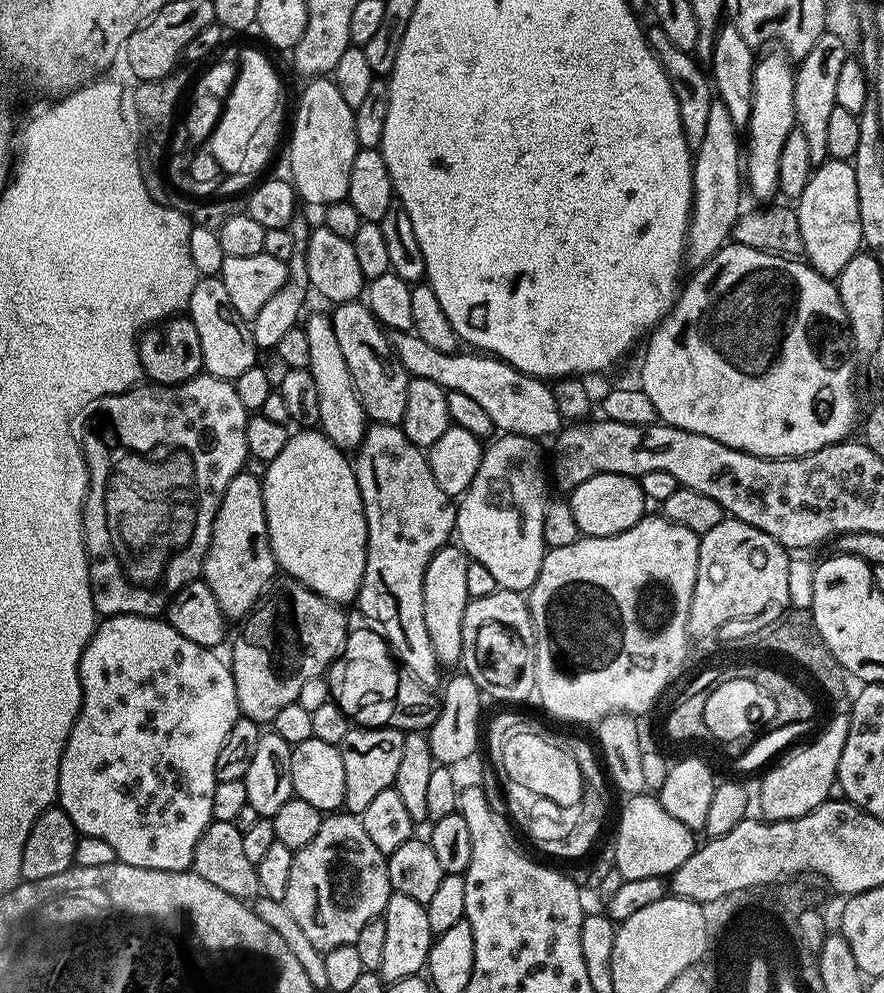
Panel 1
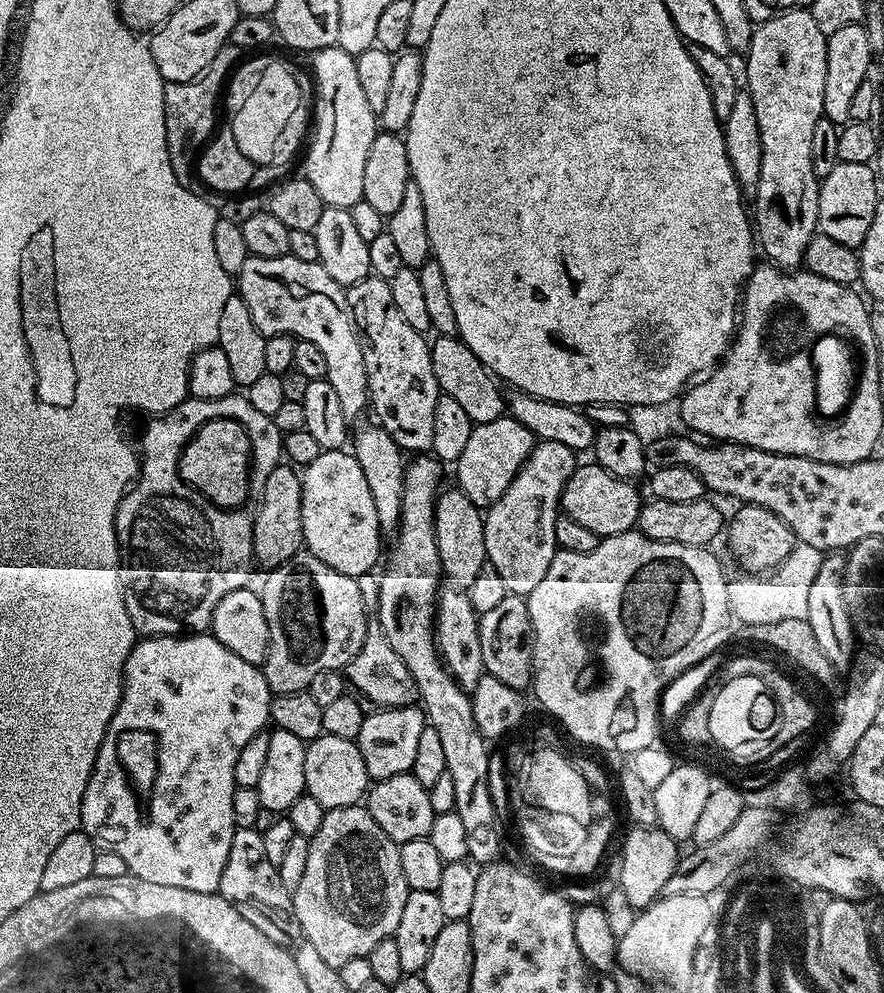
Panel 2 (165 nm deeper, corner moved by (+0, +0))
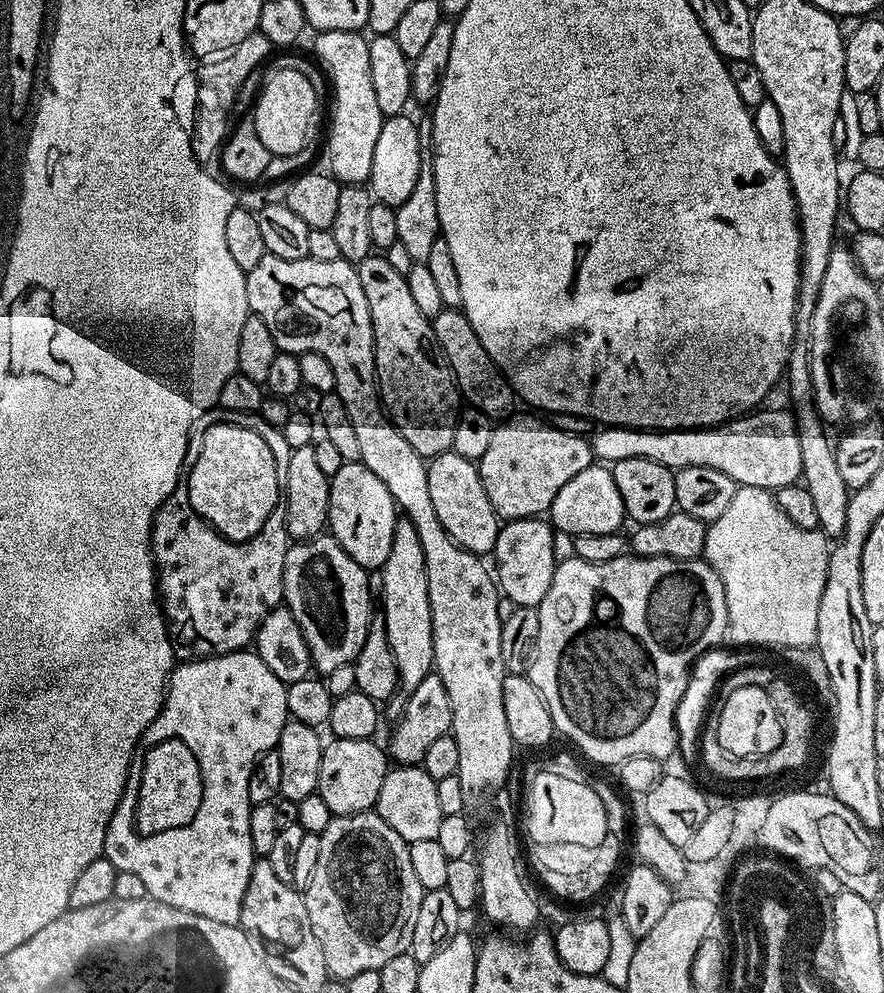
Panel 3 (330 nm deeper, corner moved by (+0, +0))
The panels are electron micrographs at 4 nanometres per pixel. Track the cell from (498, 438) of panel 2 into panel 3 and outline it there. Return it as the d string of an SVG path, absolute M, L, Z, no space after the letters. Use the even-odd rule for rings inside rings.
M512 420L509 424L497 423L490 434L490 444L478 461L480 481L486 490L486 498L490 498L490 506L494 506L501 521L518 520L525 516L539 517L547 513L554 502L554 494L574 478L582 470L586 470L594 462L591 443L583 435L572 435L553 428L551 423L540 420Z

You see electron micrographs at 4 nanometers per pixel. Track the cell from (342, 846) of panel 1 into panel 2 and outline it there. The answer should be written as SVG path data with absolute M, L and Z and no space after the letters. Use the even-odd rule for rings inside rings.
M351 804L345 808L325 811L318 832L308 841L310 854L306 854L306 871L292 893L291 915L300 923L303 939L326 963L342 967L350 958L368 956L378 942L395 937L402 910L409 894L406 874L402 874L402 858L399 847L384 833L382 826L374 822L367 807Z

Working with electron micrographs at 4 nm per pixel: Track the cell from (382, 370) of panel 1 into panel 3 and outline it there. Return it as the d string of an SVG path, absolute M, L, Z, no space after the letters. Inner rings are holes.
M370 254L358 265L362 294L370 306L372 345L376 359L376 382L380 403L402 438L425 458L440 456L452 447L454 384L450 373L434 351L429 317L418 310L410 295L408 277L398 274L382 254Z

